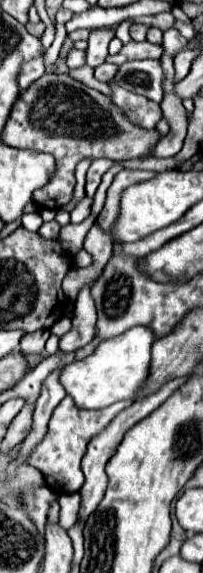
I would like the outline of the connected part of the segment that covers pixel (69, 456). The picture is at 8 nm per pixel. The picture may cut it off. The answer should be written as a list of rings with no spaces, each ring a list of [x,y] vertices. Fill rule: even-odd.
[[[65,397],[53,417],[51,417],[51,425],[49,425],[49,431],[47,431],[47,437],[33,449],[31,457],[29,457],[29,465],[37,467],[43,475],[45,475],[45,481],[49,485],[49,489],[57,495],[63,495],[63,493],[75,493],[81,489],[83,485],[83,471],[81,471],[81,459],[85,455],[85,449],[87,449],[87,443],[99,435],[99,431],[103,431],[107,427],[107,423],[111,423],[111,419],[123,411],[125,407],[129,407],[133,401],[121,401],[121,403],[115,403],[107,409],[99,409],[99,411],[83,411],[83,409],[77,409],[75,403],[71,401],[71,397]]]

